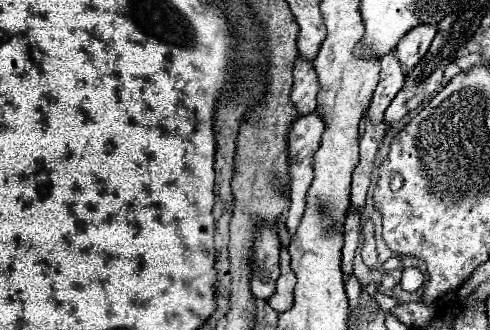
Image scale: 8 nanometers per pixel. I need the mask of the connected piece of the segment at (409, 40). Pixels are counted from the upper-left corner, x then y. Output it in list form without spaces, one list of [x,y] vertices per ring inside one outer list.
[[[420,24],[420,26],[412,28],[410,32],[406,32],[404,40],[398,42],[396,56],[398,56],[398,60],[402,64],[402,70],[406,74],[416,66],[416,62],[420,58],[424,58],[424,54],[430,48],[430,42],[434,40],[434,34],[436,34],[436,26]]]

